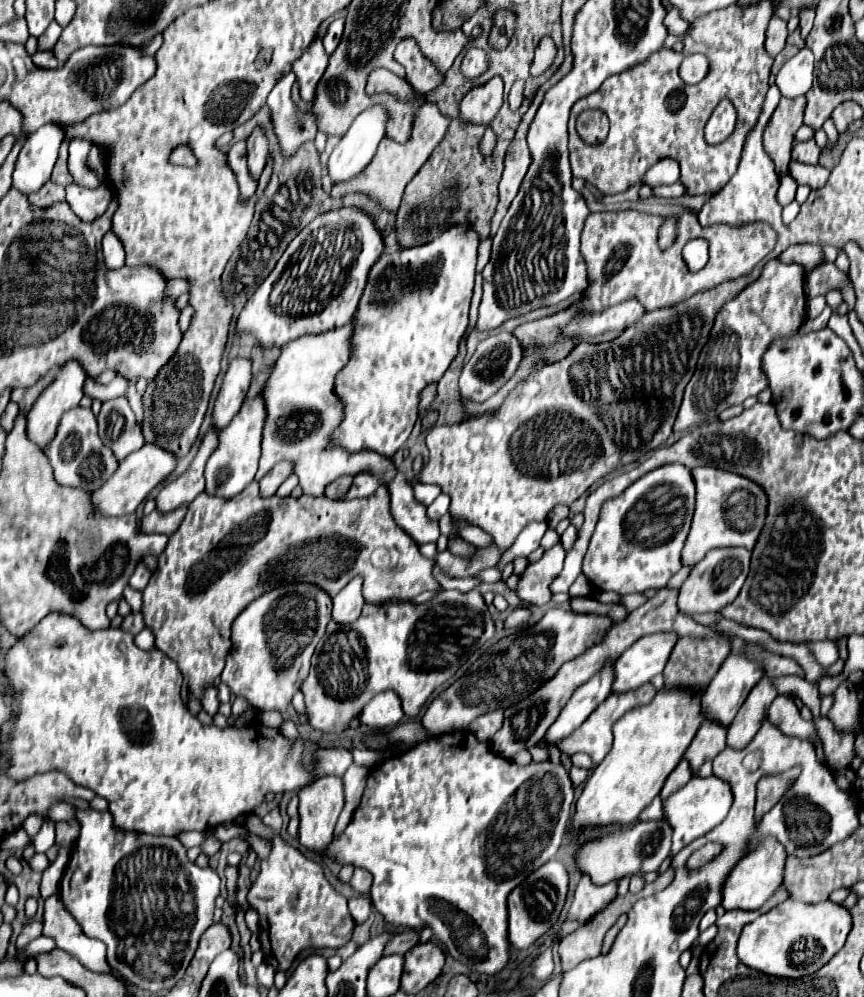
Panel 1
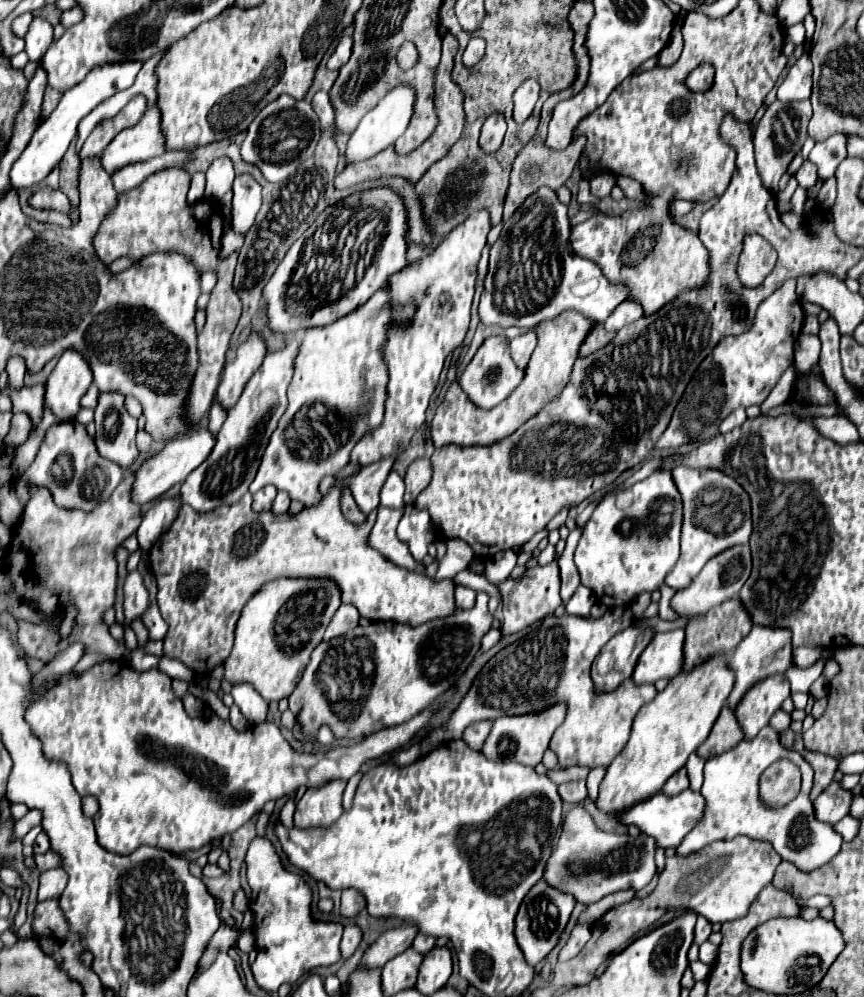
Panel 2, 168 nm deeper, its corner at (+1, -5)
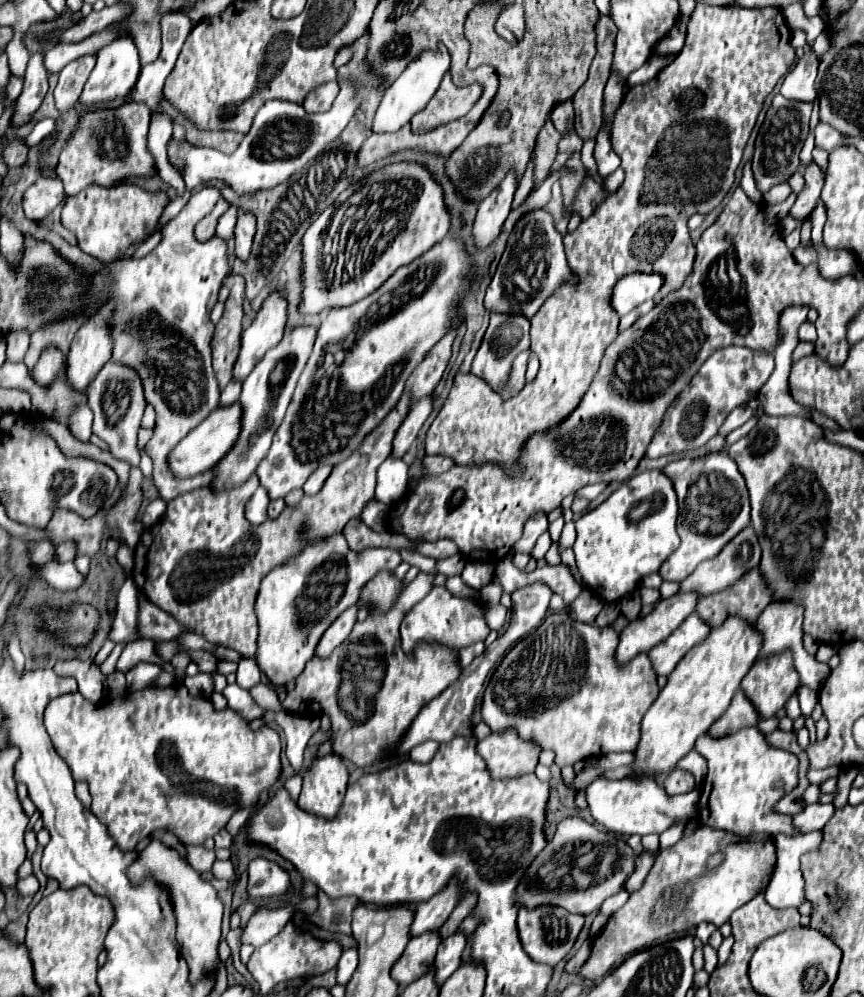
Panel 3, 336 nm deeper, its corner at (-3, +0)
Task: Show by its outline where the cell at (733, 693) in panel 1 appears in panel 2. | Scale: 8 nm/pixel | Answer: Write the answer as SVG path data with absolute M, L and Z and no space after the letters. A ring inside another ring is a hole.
M754 626L750 630L750 634L738 644L738 648L734 650L734 654L728 660L728 668L734 672L734 688L728 696L726 706L736 708L738 702L742 700L742 696L746 694L746 690L750 690L754 684L758 684L760 680L774 676L774 674L782 674L786 672L786 668L792 666L792 644L790 644L790 632L784 628L758 628Z

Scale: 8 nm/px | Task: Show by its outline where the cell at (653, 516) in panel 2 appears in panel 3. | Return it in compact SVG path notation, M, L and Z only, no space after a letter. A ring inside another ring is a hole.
M644 471L622 483L602 505L576 519L576 565L584 581L606 603L632 593L640 579L656 573L680 545L676 533L678 503L670 479L662 471Z

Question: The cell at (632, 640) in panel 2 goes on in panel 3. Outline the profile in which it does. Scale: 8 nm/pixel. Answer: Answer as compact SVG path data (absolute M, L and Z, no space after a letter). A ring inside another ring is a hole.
M676 593L670 599L658 601L652 613L648 613L644 619L632 621L620 633L616 659L620 663L628 663L634 655L650 651L656 643L664 641L672 631L676 631L688 615L694 613L696 603L696 593Z

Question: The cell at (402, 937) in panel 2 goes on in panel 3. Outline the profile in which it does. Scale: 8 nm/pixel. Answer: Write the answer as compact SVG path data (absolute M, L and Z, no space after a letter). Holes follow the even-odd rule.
M450 883L446 891L440 891L438 895L434 895L434 899L418 905L416 917L412 923L412 935L416 937L426 931L440 929L456 905L458 905L458 887Z

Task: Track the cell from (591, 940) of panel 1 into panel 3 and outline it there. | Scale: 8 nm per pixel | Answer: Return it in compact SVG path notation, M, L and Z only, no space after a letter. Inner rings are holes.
M702 823L696 825L690 837L680 839L680 843L658 855L642 887L630 893L628 903L610 917L606 931L594 939L592 955L582 967L580 977L598 981L614 971L630 953L666 943L674 935L686 933L702 921L714 923L716 927L724 925L738 907L750 901L768 883L774 863L774 839L766 833L740 837L730 835L728 831L702 827Z

